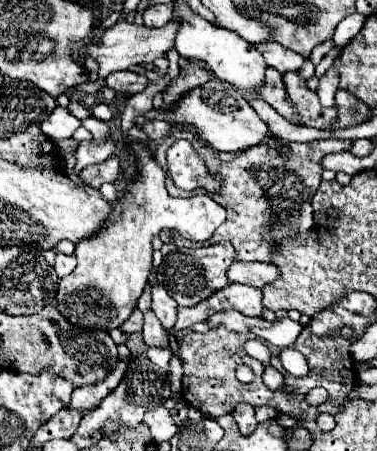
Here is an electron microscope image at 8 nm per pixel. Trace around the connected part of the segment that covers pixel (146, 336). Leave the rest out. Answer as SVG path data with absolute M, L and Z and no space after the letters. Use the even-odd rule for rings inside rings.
M149 310L145 314L145 324L143 324L143 342L149 348L167 348L169 346L169 332L161 326L157 316Z

